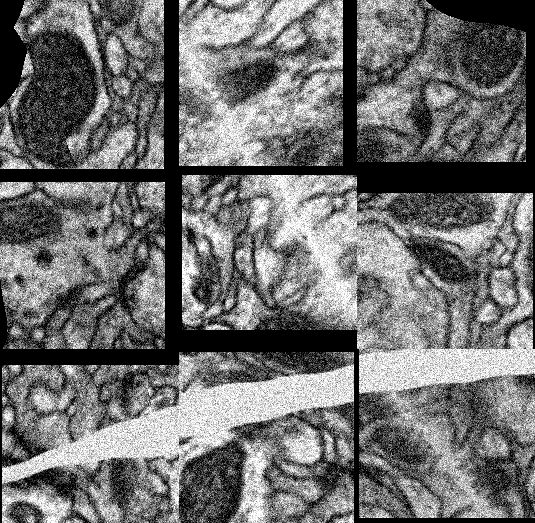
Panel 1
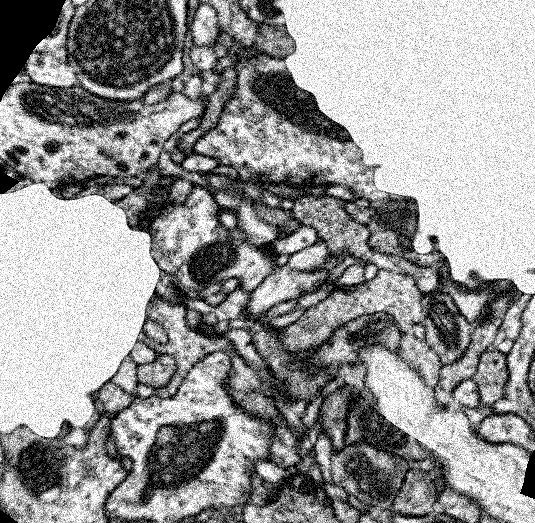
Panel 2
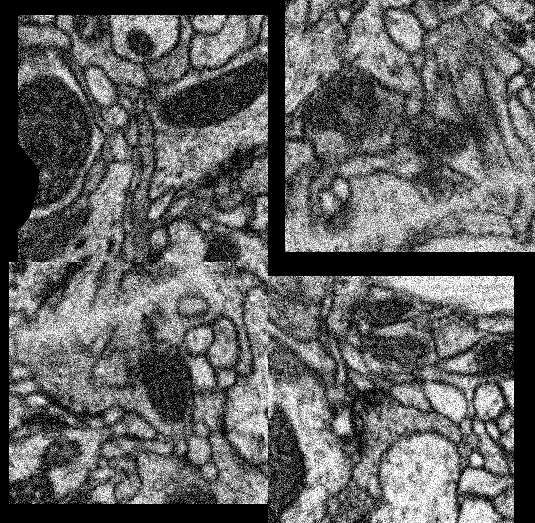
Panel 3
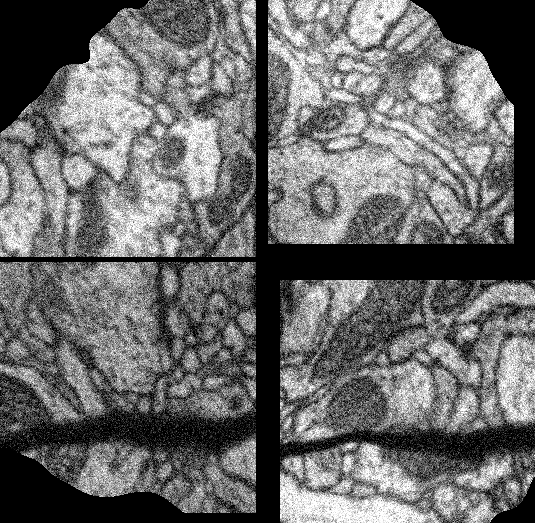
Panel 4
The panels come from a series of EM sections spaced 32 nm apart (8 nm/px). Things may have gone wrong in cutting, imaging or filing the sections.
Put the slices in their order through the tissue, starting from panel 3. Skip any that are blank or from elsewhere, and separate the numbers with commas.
3, 2, 1, 4

